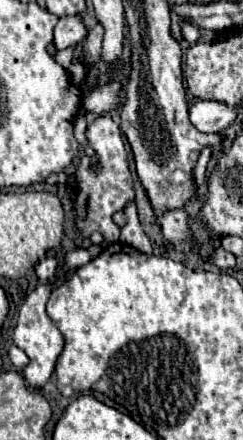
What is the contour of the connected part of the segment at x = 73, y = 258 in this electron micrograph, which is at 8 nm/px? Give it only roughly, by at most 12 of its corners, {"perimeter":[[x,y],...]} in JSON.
{"perimeter":[[101,246],[73,250],[65,256],[67,268],[79,268],[101,252]]}

